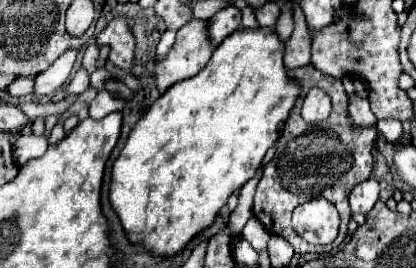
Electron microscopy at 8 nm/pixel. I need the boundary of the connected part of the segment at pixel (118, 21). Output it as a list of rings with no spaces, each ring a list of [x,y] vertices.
[[[117,16],[111,20],[111,24],[95,36],[97,46],[111,46],[109,60],[121,68],[121,70],[131,70],[133,66],[133,52],[135,52],[135,38],[125,24],[123,16]]]

